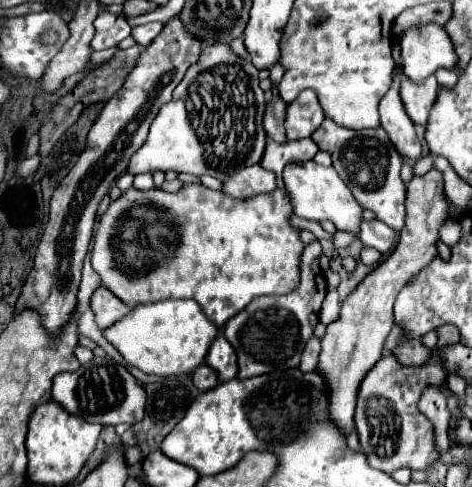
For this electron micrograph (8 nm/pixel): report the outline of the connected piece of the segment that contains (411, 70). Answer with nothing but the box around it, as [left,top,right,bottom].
[400,23,456,81]

